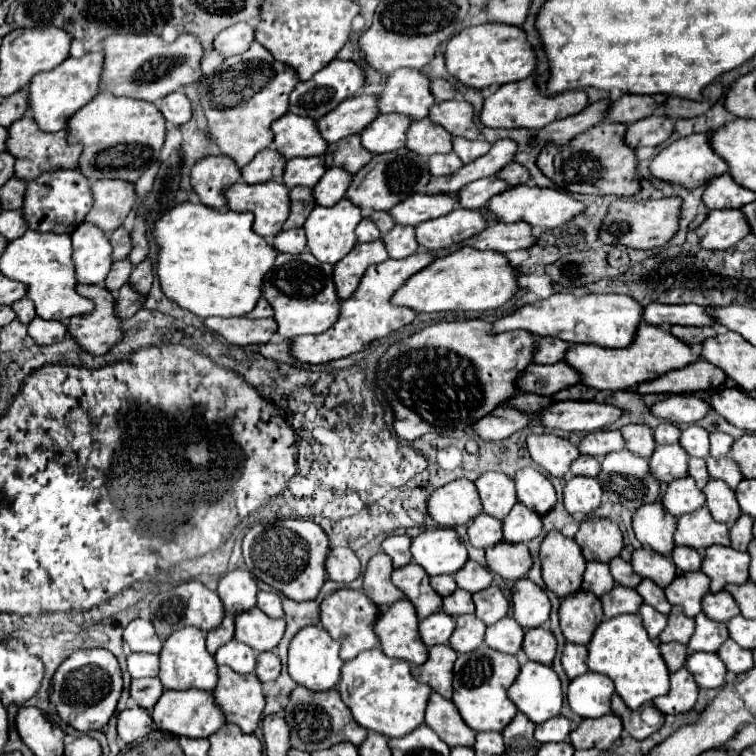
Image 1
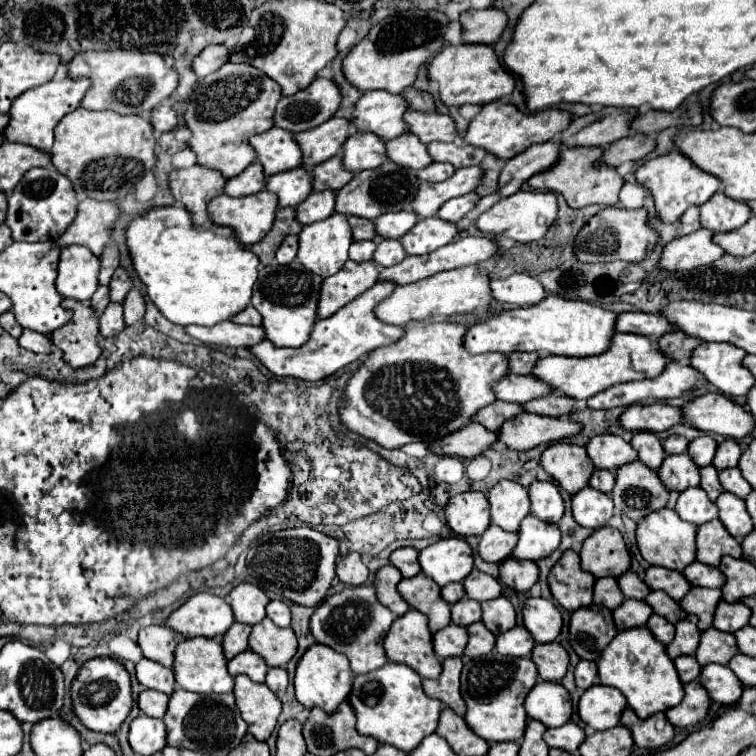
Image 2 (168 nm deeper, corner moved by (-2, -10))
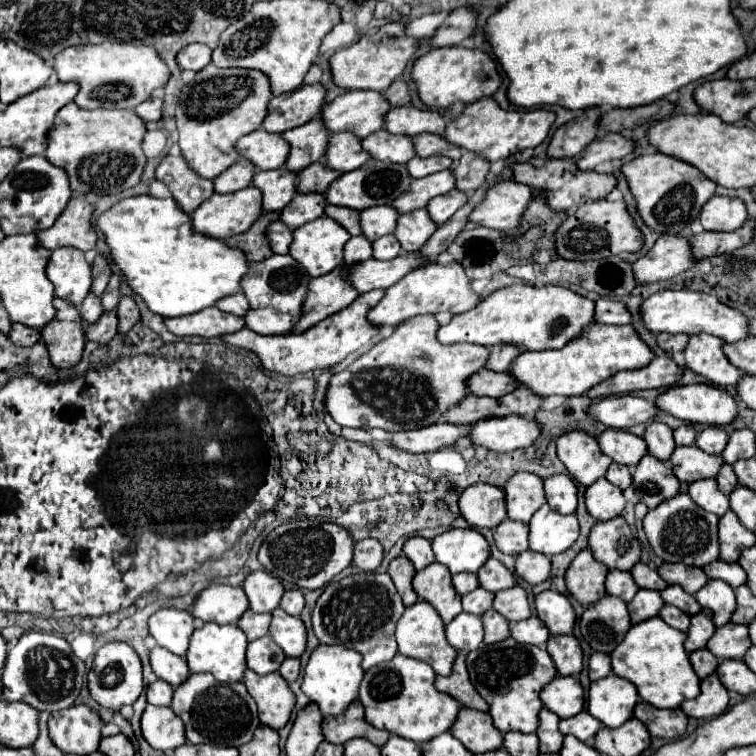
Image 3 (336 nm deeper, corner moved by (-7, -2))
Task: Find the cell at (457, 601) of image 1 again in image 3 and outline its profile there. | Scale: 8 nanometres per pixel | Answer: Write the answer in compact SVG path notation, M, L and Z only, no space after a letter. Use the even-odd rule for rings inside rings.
M479 587L479 589L463 595L463 611L473 613L473 615L483 615L487 609L493 607L493 599L495 599L493 593Z

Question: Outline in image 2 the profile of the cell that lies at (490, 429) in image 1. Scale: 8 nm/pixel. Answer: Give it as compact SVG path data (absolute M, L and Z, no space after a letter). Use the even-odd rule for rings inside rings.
M468 423L460 431L454 431L452 435L446 435L444 439L436 441L432 445L432 451L438 455L454 455L464 459L474 459L482 455L486 449L490 449L496 443L496 433L488 431L486 427L480 427L480 423Z

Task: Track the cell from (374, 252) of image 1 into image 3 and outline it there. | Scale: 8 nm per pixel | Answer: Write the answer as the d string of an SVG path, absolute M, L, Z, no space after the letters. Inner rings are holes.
M341 267L333 269L329 275L309 281L309 295L305 295L305 307L301 313L301 323L293 327L293 333L301 333L325 317L345 309L357 297L357 291L343 277Z

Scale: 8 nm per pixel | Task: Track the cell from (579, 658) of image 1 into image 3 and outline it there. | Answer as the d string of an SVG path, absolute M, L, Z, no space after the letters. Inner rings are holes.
M593 653L589 657L589 677L591 681L597 681L601 677L607 677L611 673L611 659L607 653Z

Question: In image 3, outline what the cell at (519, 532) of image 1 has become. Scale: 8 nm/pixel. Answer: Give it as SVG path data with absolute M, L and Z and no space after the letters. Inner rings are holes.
M543 505L529 523L529 549L553 557L567 551L579 537L579 521L575 515L561 515Z

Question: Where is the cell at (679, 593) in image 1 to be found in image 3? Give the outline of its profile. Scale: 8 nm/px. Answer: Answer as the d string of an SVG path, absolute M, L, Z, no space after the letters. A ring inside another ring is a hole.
M709 581L701 591L695 593L701 607L713 609L713 623L723 627L731 621L735 611L735 591L725 581Z

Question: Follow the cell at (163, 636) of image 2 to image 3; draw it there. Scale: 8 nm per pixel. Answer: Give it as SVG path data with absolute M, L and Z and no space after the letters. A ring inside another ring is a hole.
M159 609L149 617L149 633L155 637L157 645L185 657L189 649L189 639L195 631L195 617L183 609Z

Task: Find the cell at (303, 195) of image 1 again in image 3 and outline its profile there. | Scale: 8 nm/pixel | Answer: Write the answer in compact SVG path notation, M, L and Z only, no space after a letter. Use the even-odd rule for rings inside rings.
M261 213L261 219L257 219L257 223L253 223L253 227L249 227L249 231L229 237L225 243L233 249L241 249L249 263L263 261L273 255L269 249L269 243L265 241L265 229L275 219L277 219L277 215L273 215L273 213Z

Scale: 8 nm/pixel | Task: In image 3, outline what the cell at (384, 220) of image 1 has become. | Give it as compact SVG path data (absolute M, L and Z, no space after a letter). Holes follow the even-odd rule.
M325 205L325 215L337 221L341 227L349 231L349 235L359 235L359 211L349 211L349 207L333 207Z

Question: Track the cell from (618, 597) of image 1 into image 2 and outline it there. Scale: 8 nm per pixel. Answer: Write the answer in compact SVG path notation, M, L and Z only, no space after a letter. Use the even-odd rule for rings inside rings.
M624 599L620 607L612 611L616 629L630 629L630 627L644 627L648 617L652 615L652 607L646 601L638 599Z

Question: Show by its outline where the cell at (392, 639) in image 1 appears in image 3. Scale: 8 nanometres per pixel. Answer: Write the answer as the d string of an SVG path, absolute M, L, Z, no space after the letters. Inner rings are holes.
M421 599L415 605L405 609L405 613L401 615L401 619L397 623L395 637L397 637L397 645L399 645L401 655L429 663L435 669L437 675L449 675L451 673L457 651L445 639L445 623L443 623L443 619L437 615L433 605L429 605L427 601Z

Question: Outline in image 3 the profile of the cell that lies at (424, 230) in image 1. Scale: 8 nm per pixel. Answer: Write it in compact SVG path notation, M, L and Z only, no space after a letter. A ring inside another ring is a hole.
M417 209L397 219L397 227L393 235L401 243L403 251L417 251L433 235L435 227L437 225L431 221L427 209Z

